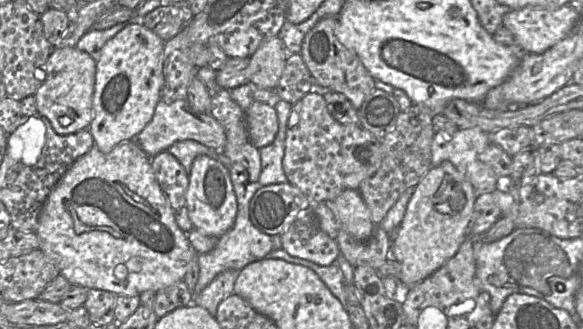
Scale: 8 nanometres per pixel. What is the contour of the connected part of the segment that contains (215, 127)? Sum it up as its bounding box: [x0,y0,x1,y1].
[137,99,226,157]

